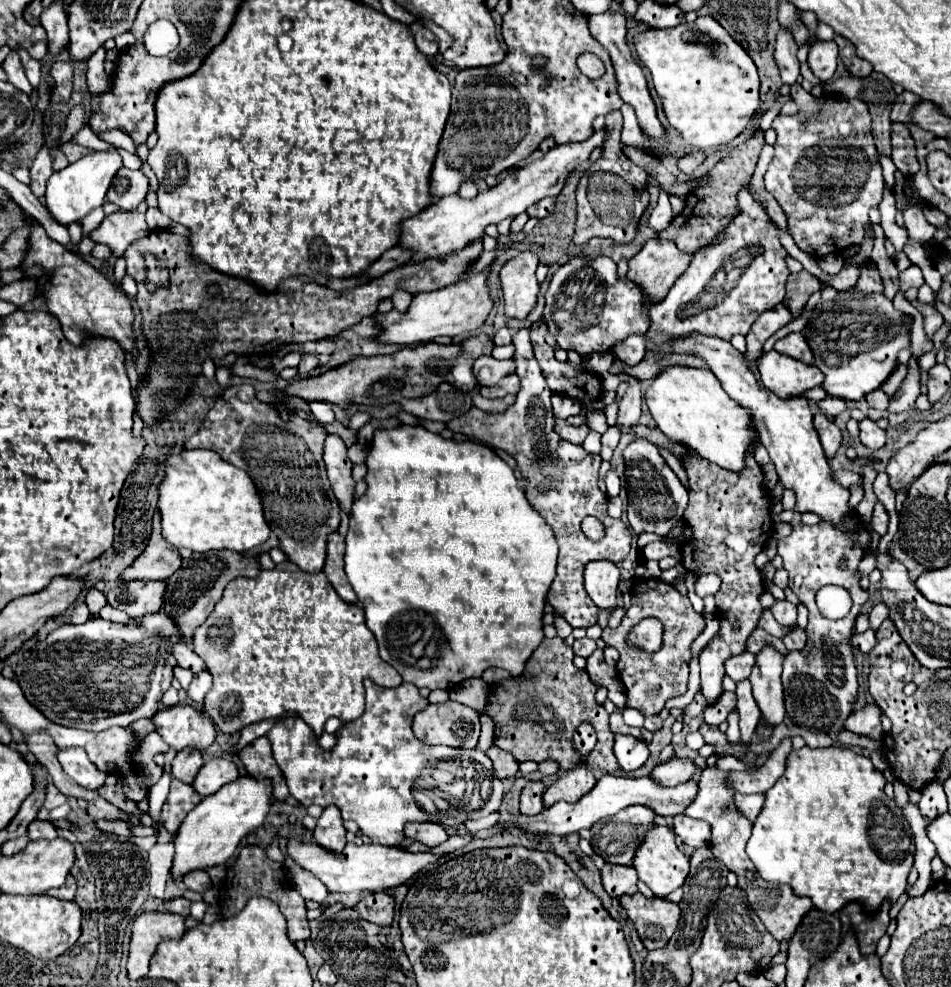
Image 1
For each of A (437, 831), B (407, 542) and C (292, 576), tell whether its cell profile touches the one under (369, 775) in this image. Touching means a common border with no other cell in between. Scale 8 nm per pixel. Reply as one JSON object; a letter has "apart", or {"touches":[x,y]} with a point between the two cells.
{"A":{"touches":[412,820]},"B":{"touches":[412,683]},"C":{"touches":[365,694]}}

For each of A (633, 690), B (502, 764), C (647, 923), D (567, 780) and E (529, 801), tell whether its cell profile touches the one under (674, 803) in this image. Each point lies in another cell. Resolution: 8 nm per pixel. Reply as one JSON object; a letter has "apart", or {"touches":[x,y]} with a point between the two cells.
{"A":"apart","B":"apart","C":"apart","D":{"touches":[573,801]},"E":{"touches":[531,814]}}

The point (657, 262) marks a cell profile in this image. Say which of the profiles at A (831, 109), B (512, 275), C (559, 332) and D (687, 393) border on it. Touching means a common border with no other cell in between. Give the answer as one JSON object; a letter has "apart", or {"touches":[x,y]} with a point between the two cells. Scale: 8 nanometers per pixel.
{"A":"apart","B":"apart","C":{"touches":[635,283]},"D":"apart"}

